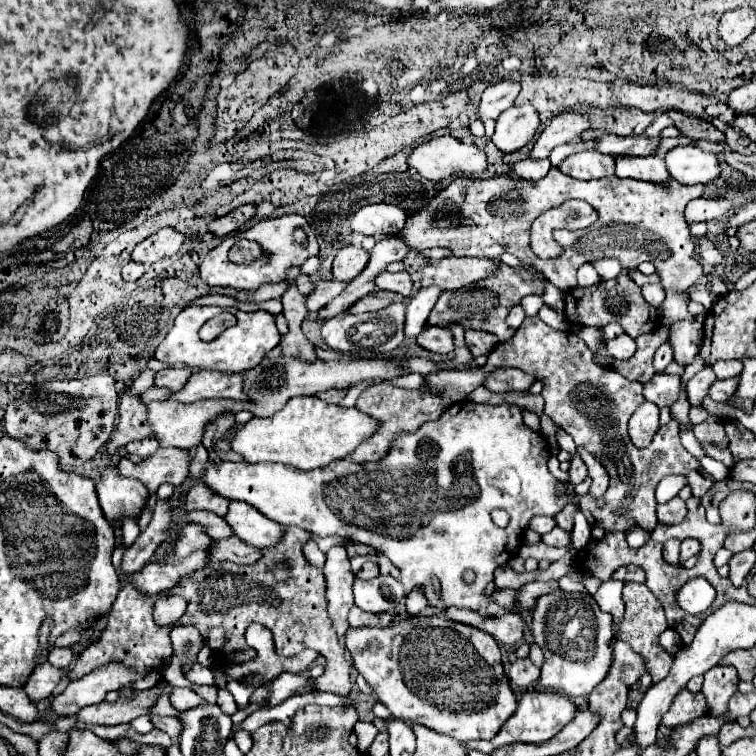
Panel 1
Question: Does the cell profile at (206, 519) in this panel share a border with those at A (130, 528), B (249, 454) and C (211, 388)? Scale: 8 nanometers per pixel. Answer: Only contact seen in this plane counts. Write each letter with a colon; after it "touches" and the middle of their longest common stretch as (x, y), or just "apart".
A: apart
B: apart
C: apart

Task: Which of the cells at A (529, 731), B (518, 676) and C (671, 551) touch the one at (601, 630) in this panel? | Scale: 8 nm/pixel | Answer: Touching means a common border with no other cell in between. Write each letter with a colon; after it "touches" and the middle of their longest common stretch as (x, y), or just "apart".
A: touches (559, 692)
B: touches (538, 676)
C: apart

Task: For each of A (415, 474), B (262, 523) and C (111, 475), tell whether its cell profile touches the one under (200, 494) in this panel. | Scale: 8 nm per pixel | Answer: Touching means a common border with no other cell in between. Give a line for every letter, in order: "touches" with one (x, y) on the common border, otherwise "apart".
A: touches (213, 490)
B: touches (227, 509)
C: apart

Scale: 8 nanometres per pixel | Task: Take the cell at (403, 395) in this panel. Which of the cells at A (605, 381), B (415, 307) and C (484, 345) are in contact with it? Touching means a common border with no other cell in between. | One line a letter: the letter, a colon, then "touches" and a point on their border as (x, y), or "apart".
A: touches (440, 396)
B: apart
C: apart

